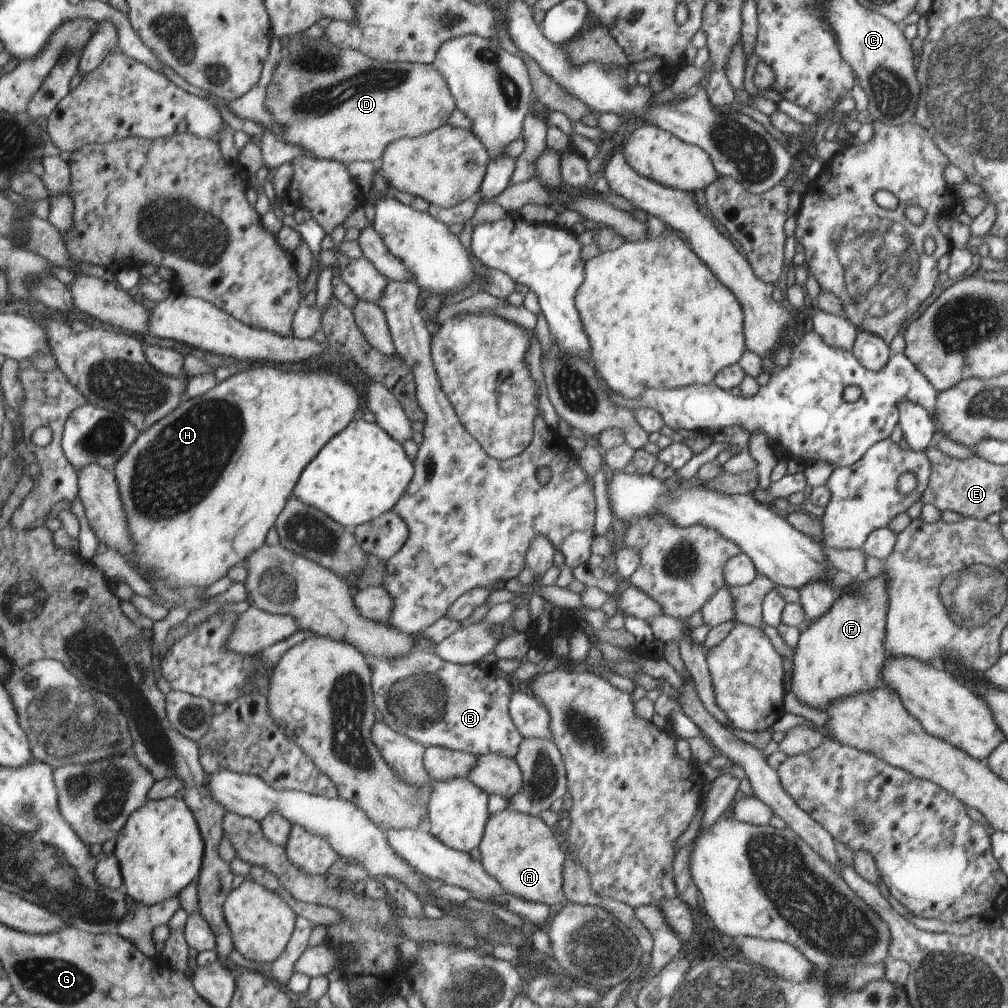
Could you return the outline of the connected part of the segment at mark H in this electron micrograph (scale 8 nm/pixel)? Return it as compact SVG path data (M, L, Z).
M273 363L260 365L252 364L246 371L241 371L226 381L218 383L207 394L191 399L185 399L174 411L171 411L165 418L159 419L152 427L139 434L129 452L114 466L114 471L120 484L122 502L125 504L127 522L130 525L130 532L137 541L137 555L126 557L127 563L135 569L145 580L145 577L152 575L157 581L166 581L171 589L184 587L206 589L217 580L225 578L233 566L244 565L249 555L259 550L265 544L265 538L269 530L277 527L279 515L286 507L289 496L294 494L296 484L301 480L303 472L313 462L313 459L331 442L333 436L343 432L355 418L355 408L359 402L359 395L355 388L345 382L343 378L337 378L335 374L293 374L285 372L290 366L279 366Z

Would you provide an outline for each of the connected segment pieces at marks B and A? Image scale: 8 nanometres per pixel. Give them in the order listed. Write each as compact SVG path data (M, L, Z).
M419 646L396 659L373 659L373 701L377 717L425 747L447 747L472 755L497 753L513 759L521 733L509 715L509 684L487 663L455 664Z
M507 806L491 813L479 847L481 866L509 894L524 901L546 904L548 907L563 906L566 902L562 891L564 852L545 817L531 816Z

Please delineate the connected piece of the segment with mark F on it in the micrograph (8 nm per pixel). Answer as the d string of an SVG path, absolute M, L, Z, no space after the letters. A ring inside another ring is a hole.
M884 572L881 576L870 579L864 575L859 577L857 580L849 580L850 587L852 590L847 593L844 591L841 595L837 596L836 599L833 601L833 604L831 605L831 608L821 617L819 617L816 621L813 621L812 623L805 624L805 628L802 628L800 631L800 635L798 636L794 653L792 657L792 672L790 674L790 682L791 687L790 691L797 697L797 700L801 702L801 704L804 704L805 706L808 706L812 709L817 709L818 711L825 711L828 706L835 701L838 701L839 699L842 699L843 697L848 697L851 695L856 695L859 693L866 693L867 691L872 691L873 689L877 688L879 686L880 679L881 679L881 670L882 665L885 663L885 657L887 656L886 652L883 649L883 641L885 639L885 625L886 625L886 612L887 612L887 580L886 575Z

